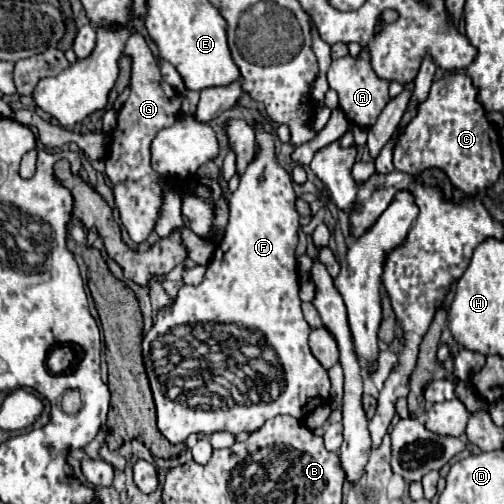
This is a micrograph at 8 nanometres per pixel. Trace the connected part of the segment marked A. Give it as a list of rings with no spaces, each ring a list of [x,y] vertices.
[[[360,52],[358,58],[352,56],[344,56],[332,62],[330,70],[328,70],[328,84],[330,88],[334,88],[338,92],[340,98],[340,108],[346,114],[348,122],[354,126],[362,126],[362,128],[370,128],[376,118],[380,116],[380,112],[384,110],[384,106],[388,104],[390,96],[388,96],[388,80],[380,80],[374,72],[372,66],[368,64],[368,52]]]

